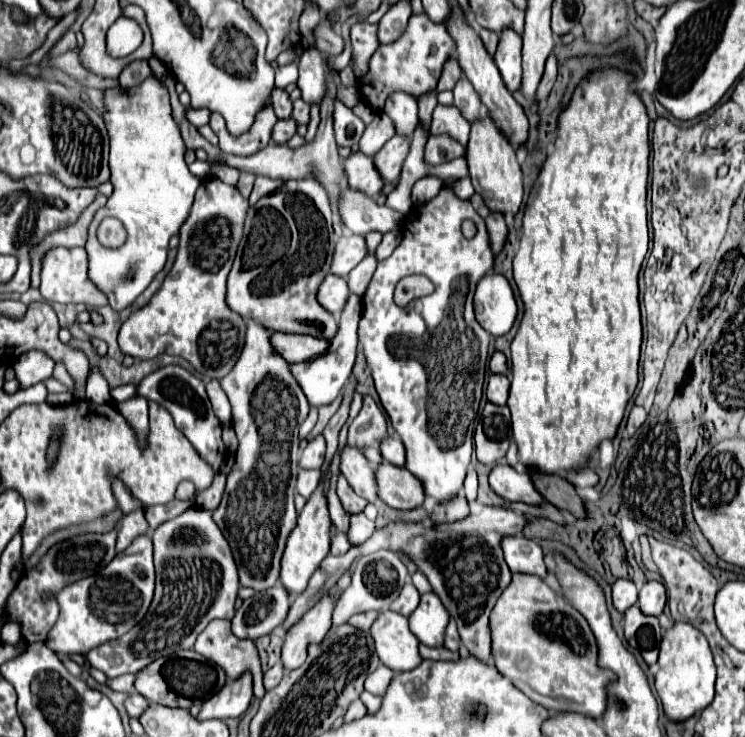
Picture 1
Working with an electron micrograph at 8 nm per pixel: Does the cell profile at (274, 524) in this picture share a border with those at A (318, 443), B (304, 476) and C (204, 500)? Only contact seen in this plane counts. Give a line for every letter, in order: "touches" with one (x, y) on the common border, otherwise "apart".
A: touches (298, 459)
B: touches (296, 480)
C: touches (223, 493)

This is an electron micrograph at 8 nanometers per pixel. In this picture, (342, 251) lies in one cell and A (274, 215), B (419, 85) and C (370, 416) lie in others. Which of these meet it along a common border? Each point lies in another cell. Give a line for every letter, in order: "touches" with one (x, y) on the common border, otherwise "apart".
A: touches (333, 255)
B: apart
C: apart

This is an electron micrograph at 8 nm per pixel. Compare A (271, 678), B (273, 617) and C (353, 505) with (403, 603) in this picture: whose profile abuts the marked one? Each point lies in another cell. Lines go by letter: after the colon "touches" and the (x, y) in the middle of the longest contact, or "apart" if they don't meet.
A: apart
B: apart
C: apart

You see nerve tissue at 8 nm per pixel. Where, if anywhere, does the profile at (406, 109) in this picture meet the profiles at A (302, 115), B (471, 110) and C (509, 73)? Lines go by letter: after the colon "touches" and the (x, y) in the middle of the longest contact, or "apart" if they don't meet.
A: apart
B: apart
C: apart

